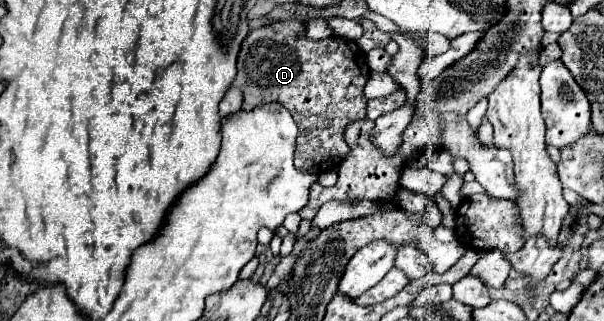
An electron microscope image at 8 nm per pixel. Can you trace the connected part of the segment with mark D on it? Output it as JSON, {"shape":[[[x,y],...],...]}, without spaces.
{"shape":[[[295,19],[277,21],[249,31],[241,45],[237,77],[231,85],[243,91],[243,109],[253,109],[267,101],[283,103],[299,127],[295,167],[301,173],[321,175],[335,169],[351,151],[343,131],[349,123],[361,121],[367,115],[363,87],[369,75],[371,71],[365,53],[357,49],[355,41],[337,35],[313,41],[305,35],[303,21]]]}

